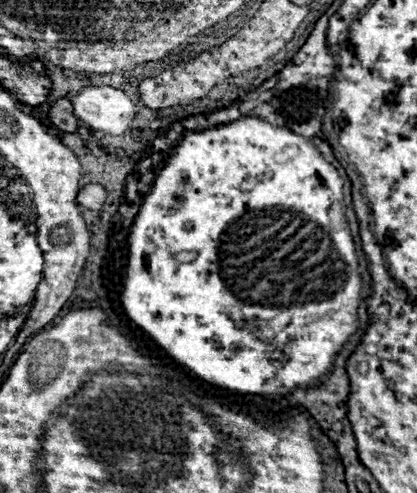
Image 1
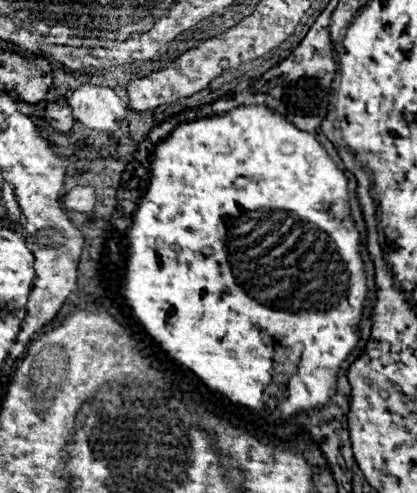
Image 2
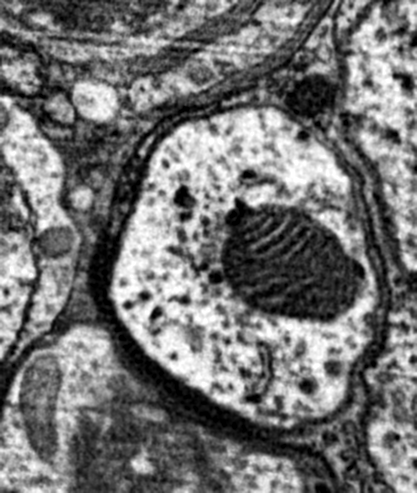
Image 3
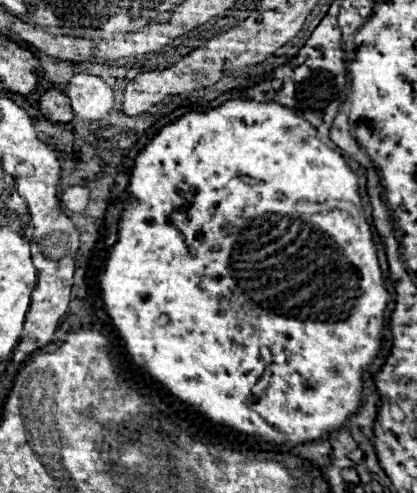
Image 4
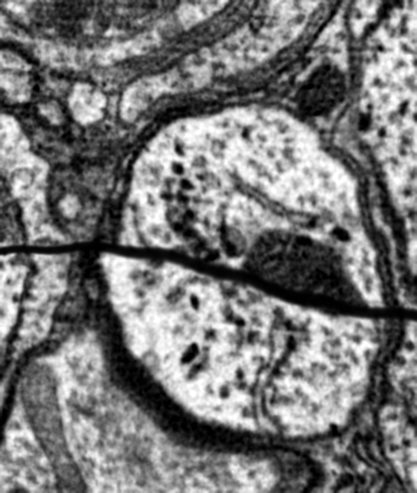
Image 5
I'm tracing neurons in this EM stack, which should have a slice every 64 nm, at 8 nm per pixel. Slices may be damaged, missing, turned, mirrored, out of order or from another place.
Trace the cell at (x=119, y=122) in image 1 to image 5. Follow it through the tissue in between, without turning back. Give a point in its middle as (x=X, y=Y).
(x=87, y=105)

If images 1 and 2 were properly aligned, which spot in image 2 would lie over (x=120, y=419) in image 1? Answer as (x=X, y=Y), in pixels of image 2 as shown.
(x=126, y=417)

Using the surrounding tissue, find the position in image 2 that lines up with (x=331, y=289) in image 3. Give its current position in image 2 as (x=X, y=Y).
(x=329, y=292)

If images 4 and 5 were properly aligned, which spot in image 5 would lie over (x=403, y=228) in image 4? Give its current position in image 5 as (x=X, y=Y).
(x=398, y=238)

